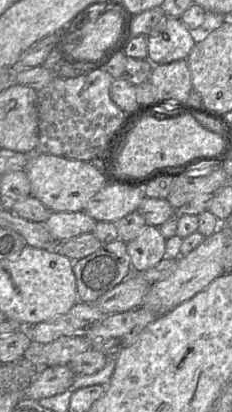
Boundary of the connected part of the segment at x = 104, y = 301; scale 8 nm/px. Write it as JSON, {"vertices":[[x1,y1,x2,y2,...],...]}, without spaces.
{"vertices":[[132,273,125,281,100,296,93,304,107,315,141,306,149,284,140,274]]}

